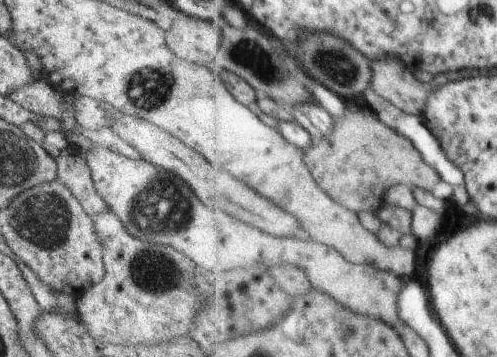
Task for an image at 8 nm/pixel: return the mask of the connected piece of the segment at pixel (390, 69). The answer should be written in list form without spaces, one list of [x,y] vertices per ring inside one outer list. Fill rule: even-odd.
[[[398,57],[384,59],[383,61],[373,61],[372,66],[374,67],[375,72],[372,90],[377,92],[383,99],[386,99],[389,103],[392,103],[395,107],[399,108],[399,110],[404,111],[405,113],[409,112],[411,115],[423,114],[428,97],[436,87],[448,84],[457,79],[475,78],[481,74],[478,69],[463,68],[463,70],[440,73],[432,78],[430,82],[421,83],[415,76],[412,76],[412,70],[409,70]]]

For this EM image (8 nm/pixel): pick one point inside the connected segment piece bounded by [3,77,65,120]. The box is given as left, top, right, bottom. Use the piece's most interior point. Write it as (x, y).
(39, 98)

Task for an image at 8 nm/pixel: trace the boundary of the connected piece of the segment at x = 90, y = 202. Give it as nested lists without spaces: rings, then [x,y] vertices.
[[[67,147],[61,150],[54,162],[57,168],[57,180],[63,182],[87,216],[105,212],[107,205],[93,190],[89,170],[76,149],[71,150]]]

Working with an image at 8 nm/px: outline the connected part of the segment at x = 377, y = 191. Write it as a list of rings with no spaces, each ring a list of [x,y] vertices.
[[[349,108],[348,114],[341,122],[334,122],[334,132],[319,141],[312,140],[312,146],[303,149],[306,168],[311,170],[313,180],[317,186],[335,198],[335,202],[351,208],[357,214],[360,211],[371,211],[376,214],[379,206],[383,206],[387,190],[393,186],[409,185],[418,187],[433,193],[439,185],[440,175],[434,167],[426,164],[426,160],[417,151],[410,139],[404,138],[397,130],[393,129],[381,119],[379,113],[368,109],[359,111],[357,108]]]

